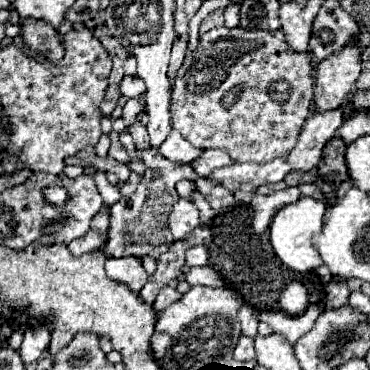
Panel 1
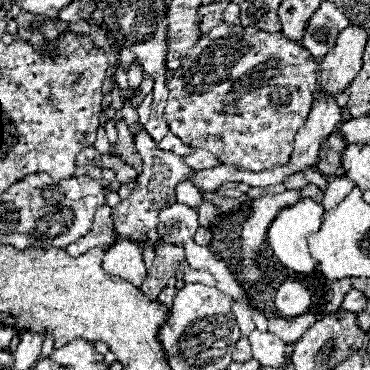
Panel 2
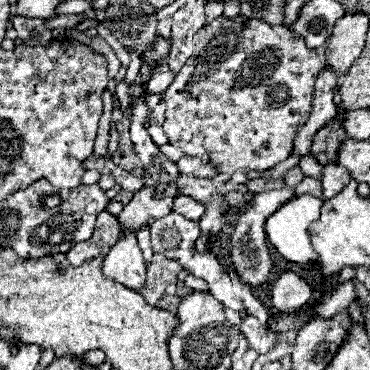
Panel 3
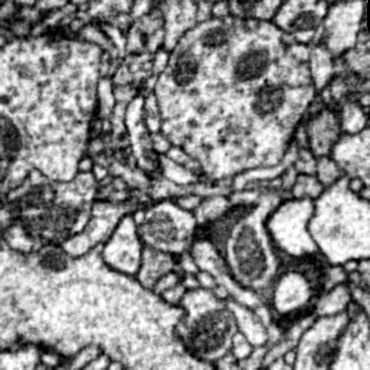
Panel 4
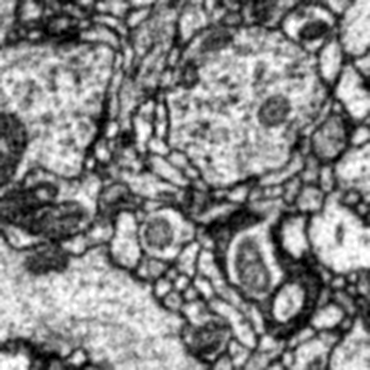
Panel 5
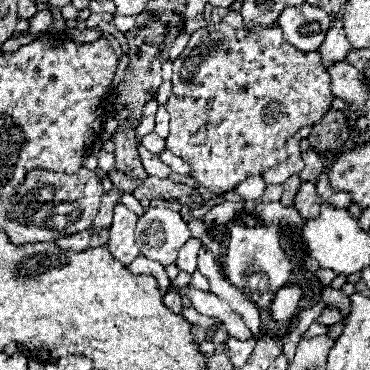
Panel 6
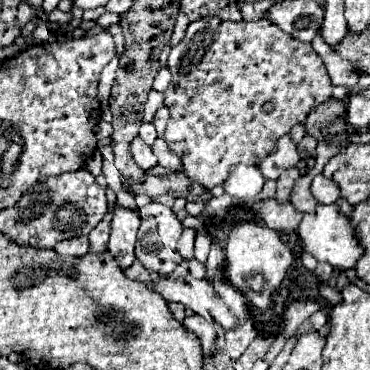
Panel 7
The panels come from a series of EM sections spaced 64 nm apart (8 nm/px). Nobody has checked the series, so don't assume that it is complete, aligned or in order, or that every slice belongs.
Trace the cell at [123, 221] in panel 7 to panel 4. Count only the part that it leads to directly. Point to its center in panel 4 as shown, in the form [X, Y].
[122, 253]

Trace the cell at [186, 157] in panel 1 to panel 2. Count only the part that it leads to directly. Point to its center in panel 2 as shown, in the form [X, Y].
[171, 143]

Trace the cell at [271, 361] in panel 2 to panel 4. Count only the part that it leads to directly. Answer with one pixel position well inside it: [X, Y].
[247, 322]

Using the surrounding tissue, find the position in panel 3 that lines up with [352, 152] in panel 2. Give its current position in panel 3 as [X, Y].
[351, 144]

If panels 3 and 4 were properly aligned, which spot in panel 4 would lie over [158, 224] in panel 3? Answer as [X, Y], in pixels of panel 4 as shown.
[154, 212]

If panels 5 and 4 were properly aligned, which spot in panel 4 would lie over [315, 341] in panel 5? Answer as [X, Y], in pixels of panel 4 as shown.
[318, 330]

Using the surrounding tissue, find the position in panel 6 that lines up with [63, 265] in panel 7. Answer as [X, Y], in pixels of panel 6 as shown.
[60, 259]

